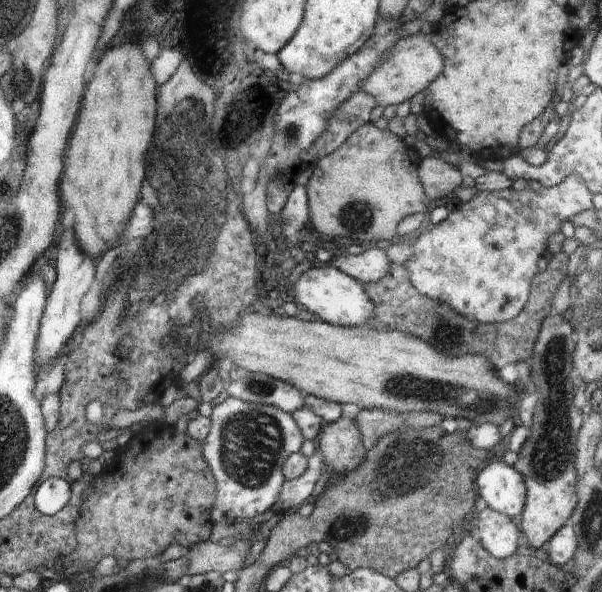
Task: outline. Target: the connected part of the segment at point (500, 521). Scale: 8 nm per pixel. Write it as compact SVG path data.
M487 507L479 513L478 520L476 538L492 557L506 559L516 553L522 540L516 520Z

